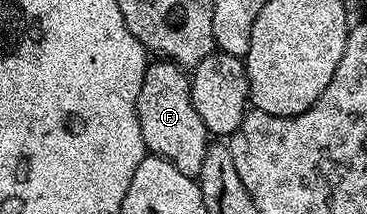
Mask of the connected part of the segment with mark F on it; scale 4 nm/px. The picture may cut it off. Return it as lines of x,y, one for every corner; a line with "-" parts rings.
151,60
144,71
144,83
140,83
136,111
147,154
168,159
172,167
177,167
182,174
197,179
200,167
204,167
204,155
212,137
204,127
204,119
196,115
196,107
192,107
187,70
173,61

